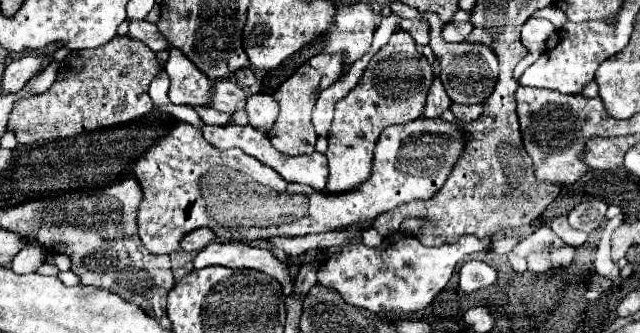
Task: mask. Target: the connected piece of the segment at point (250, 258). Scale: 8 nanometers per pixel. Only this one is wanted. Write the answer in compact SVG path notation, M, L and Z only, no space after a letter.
M213 241L203 251L197 253L193 265L195 265L195 269L203 269L209 265L223 265L223 267L231 267L231 269L245 267L245 269L263 271L281 283L285 295L293 293L289 267L285 263L281 263L271 251L251 247L241 241Z

